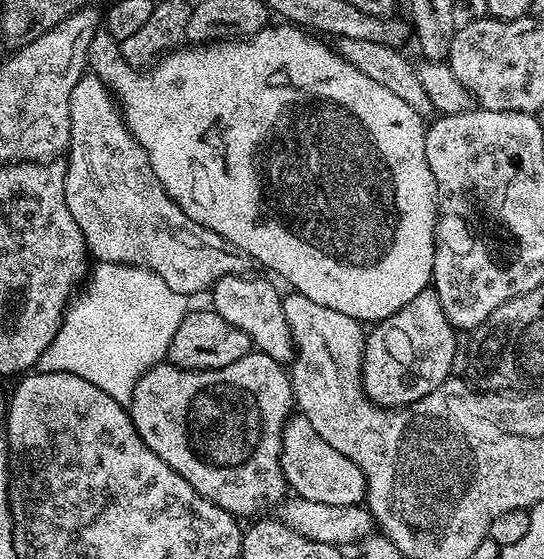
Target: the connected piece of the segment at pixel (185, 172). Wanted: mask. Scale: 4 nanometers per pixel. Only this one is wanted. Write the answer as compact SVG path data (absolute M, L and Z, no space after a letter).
M270 25L265 27L259 33L249 36L248 39L214 41L198 46L196 49L189 49L193 51L177 49L172 53L162 55L148 69L129 67L127 61L123 61L118 40L112 39L104 29L101 29L93 36L93 40L89 45L87 67L92 74L98 75L104 81L105 88L113 94L113 98L117 100L118 107L121 108L121 117L124 119L125 124L129 126L129 132L133 134L137 144L145 150L155 177L159 177L159 185L163 185L163 189L172 197L175 205L179 205L179 209L183 209L183 213L187 213L187 217L191 217L191 221L195 221L215 233L219 233L219 237L223 237L227 241L231 241L231 245L243 249L243 253L247 253L254 264L262 263L267 270L274 271L281 279L286 279L293 286L290 288L296 294L311 297L311 301L315 301L315 305L323 305L327 309L336 309L338 313L347 313L347 317L358 320L365 325L379 323L381 320L391 317L391 313L403 309L403 305L407 305L407 301L411 301L411 297L415 297L420 291L426 290L433 278L433 235L437 231L437 186L435 185L435 177L431 177L431 165L427 165L427 153L425 152L425 128L427 123L422 115L415 113L414 109L408 107L406 101L401 101L399 97L395 97L395 94L379 85L378 82L371 81L355 65L339 55L330 44L328 47L327 44L320 43L319 40L321 39L316 34L310 33L299 26L280 26Z

